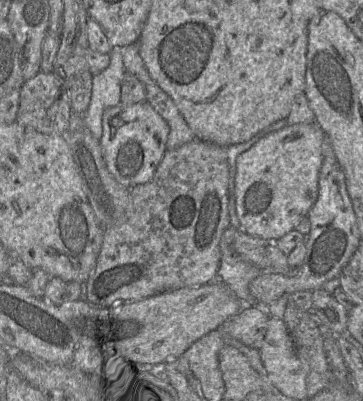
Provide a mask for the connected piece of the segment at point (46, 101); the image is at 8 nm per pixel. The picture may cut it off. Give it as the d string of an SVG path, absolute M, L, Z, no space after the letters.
M39 72L23 82L16 121L24 127L46 135L61 135L69 126L71 107L69 96L61 80L53 73Z

